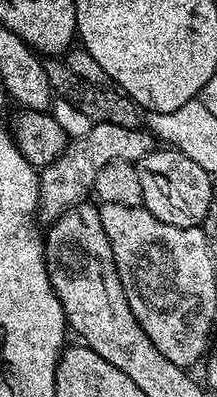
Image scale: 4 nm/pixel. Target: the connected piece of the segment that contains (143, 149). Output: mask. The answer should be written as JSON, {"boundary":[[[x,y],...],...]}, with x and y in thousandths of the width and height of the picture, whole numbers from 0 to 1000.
{"boundary":[[[429,312],[401,340],[336,353],[300,385],[258,395],[258,406],[240,406],[240,416],[189,423],[175,446],[171,549],[212,567],[244,562],[300,537],[309,521],[346,521],[429,484],[442,446],[461,426],[479,426],[479,416],[525,411],[544,401],[576,411],[631,413],[636,403],[719,378],[710,358],[714,343],[650,317]]]}

